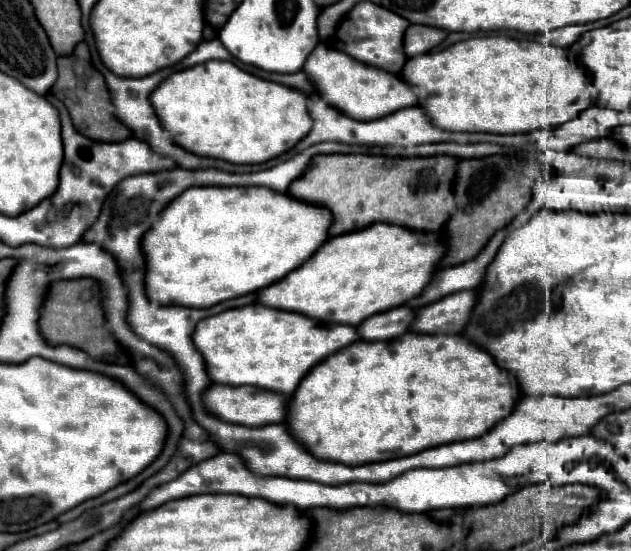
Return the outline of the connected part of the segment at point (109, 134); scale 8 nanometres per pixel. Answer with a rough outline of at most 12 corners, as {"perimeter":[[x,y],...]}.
{"perimeter":[[78,48],[58,58],[50,94],[78,132],[100,142],[130,136],[114,118],[104,78]]}

